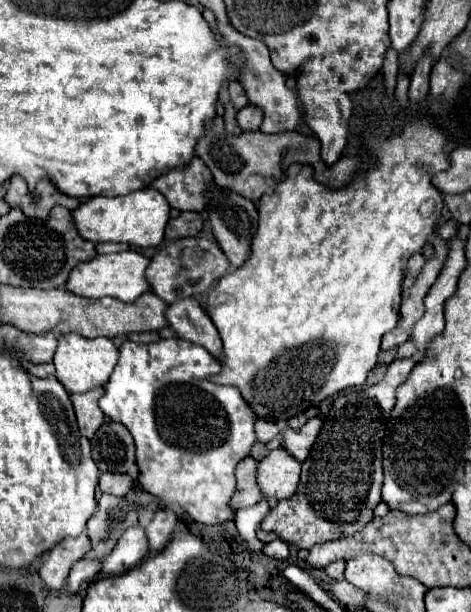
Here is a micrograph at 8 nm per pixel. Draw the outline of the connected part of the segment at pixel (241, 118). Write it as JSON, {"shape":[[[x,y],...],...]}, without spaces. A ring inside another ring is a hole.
{"shape":[[[246,104],[244,108],[240,108],[238,112],[238,124],[242,130],[246,132],[254,132],[260,128],[262,124],[262,110],[258,106],[252,106],[252,104]]]}

